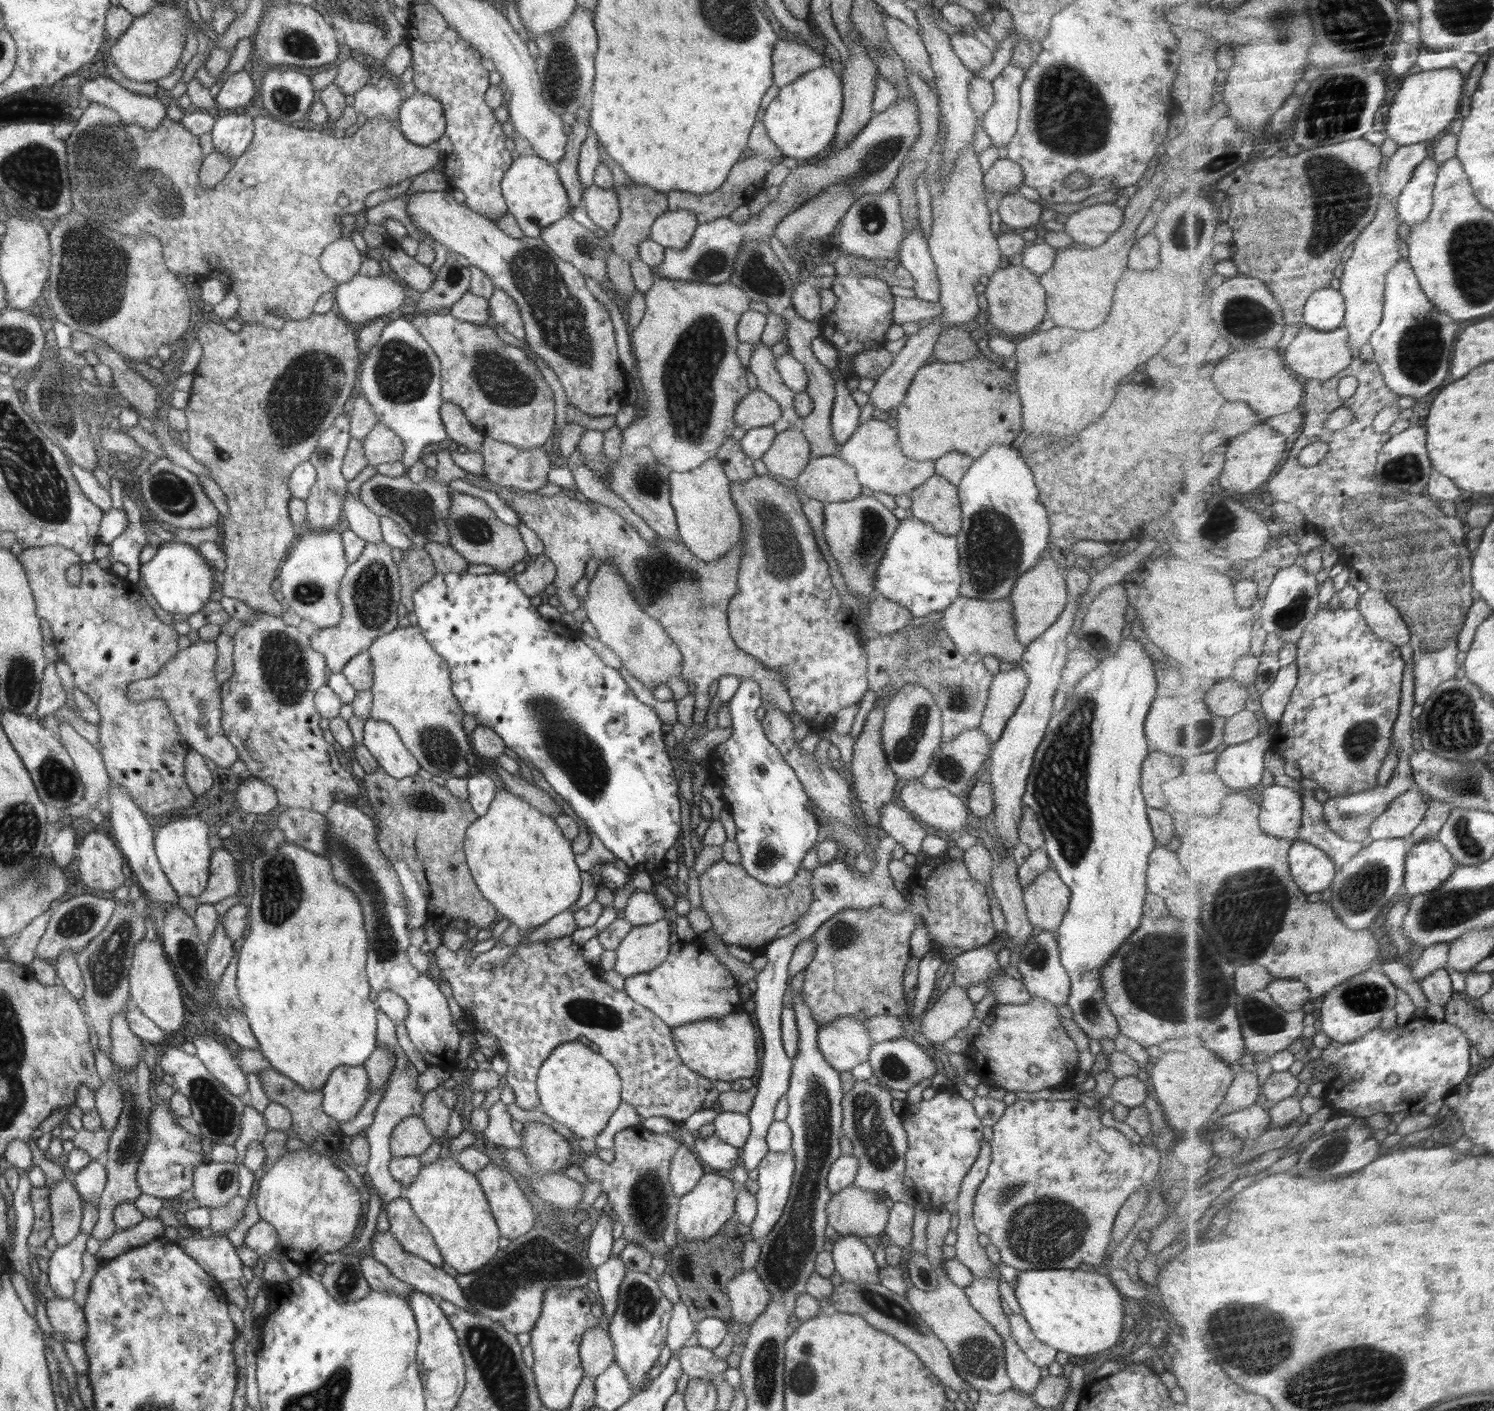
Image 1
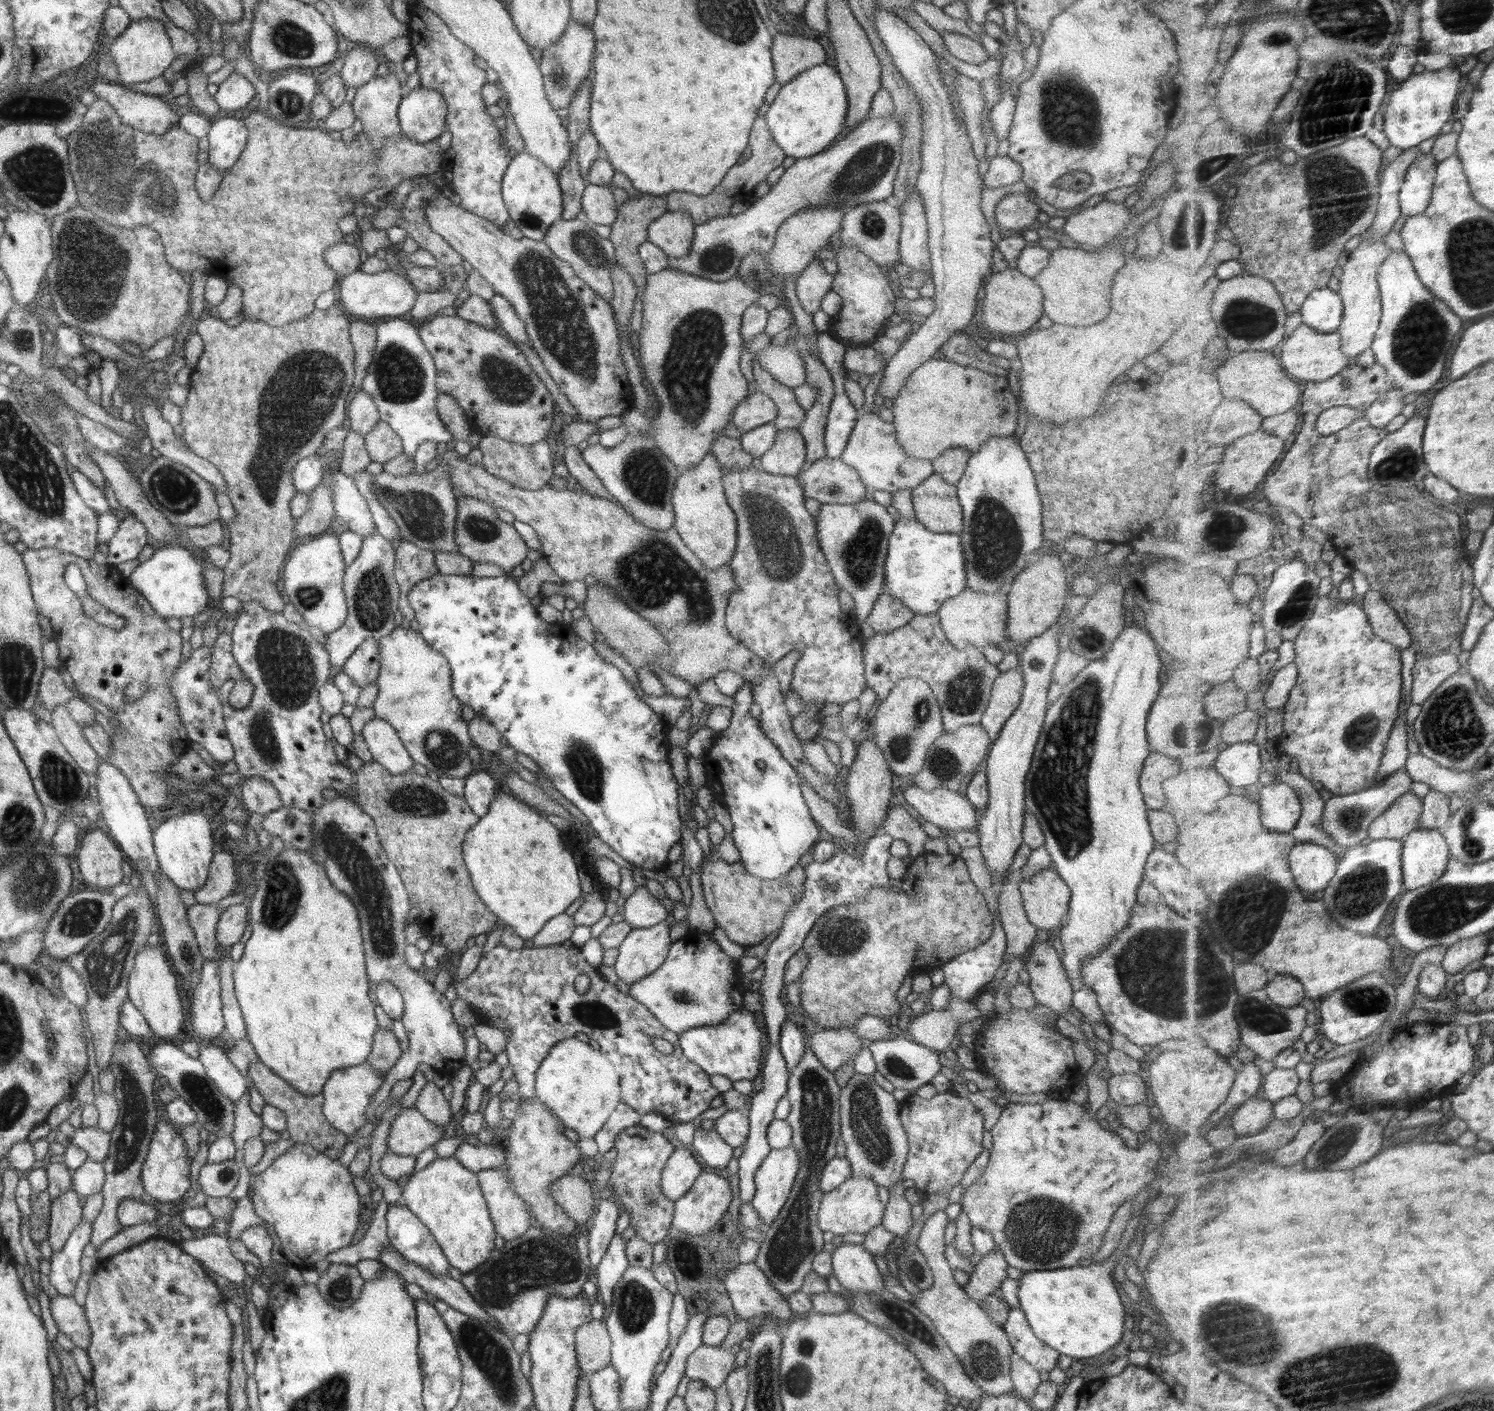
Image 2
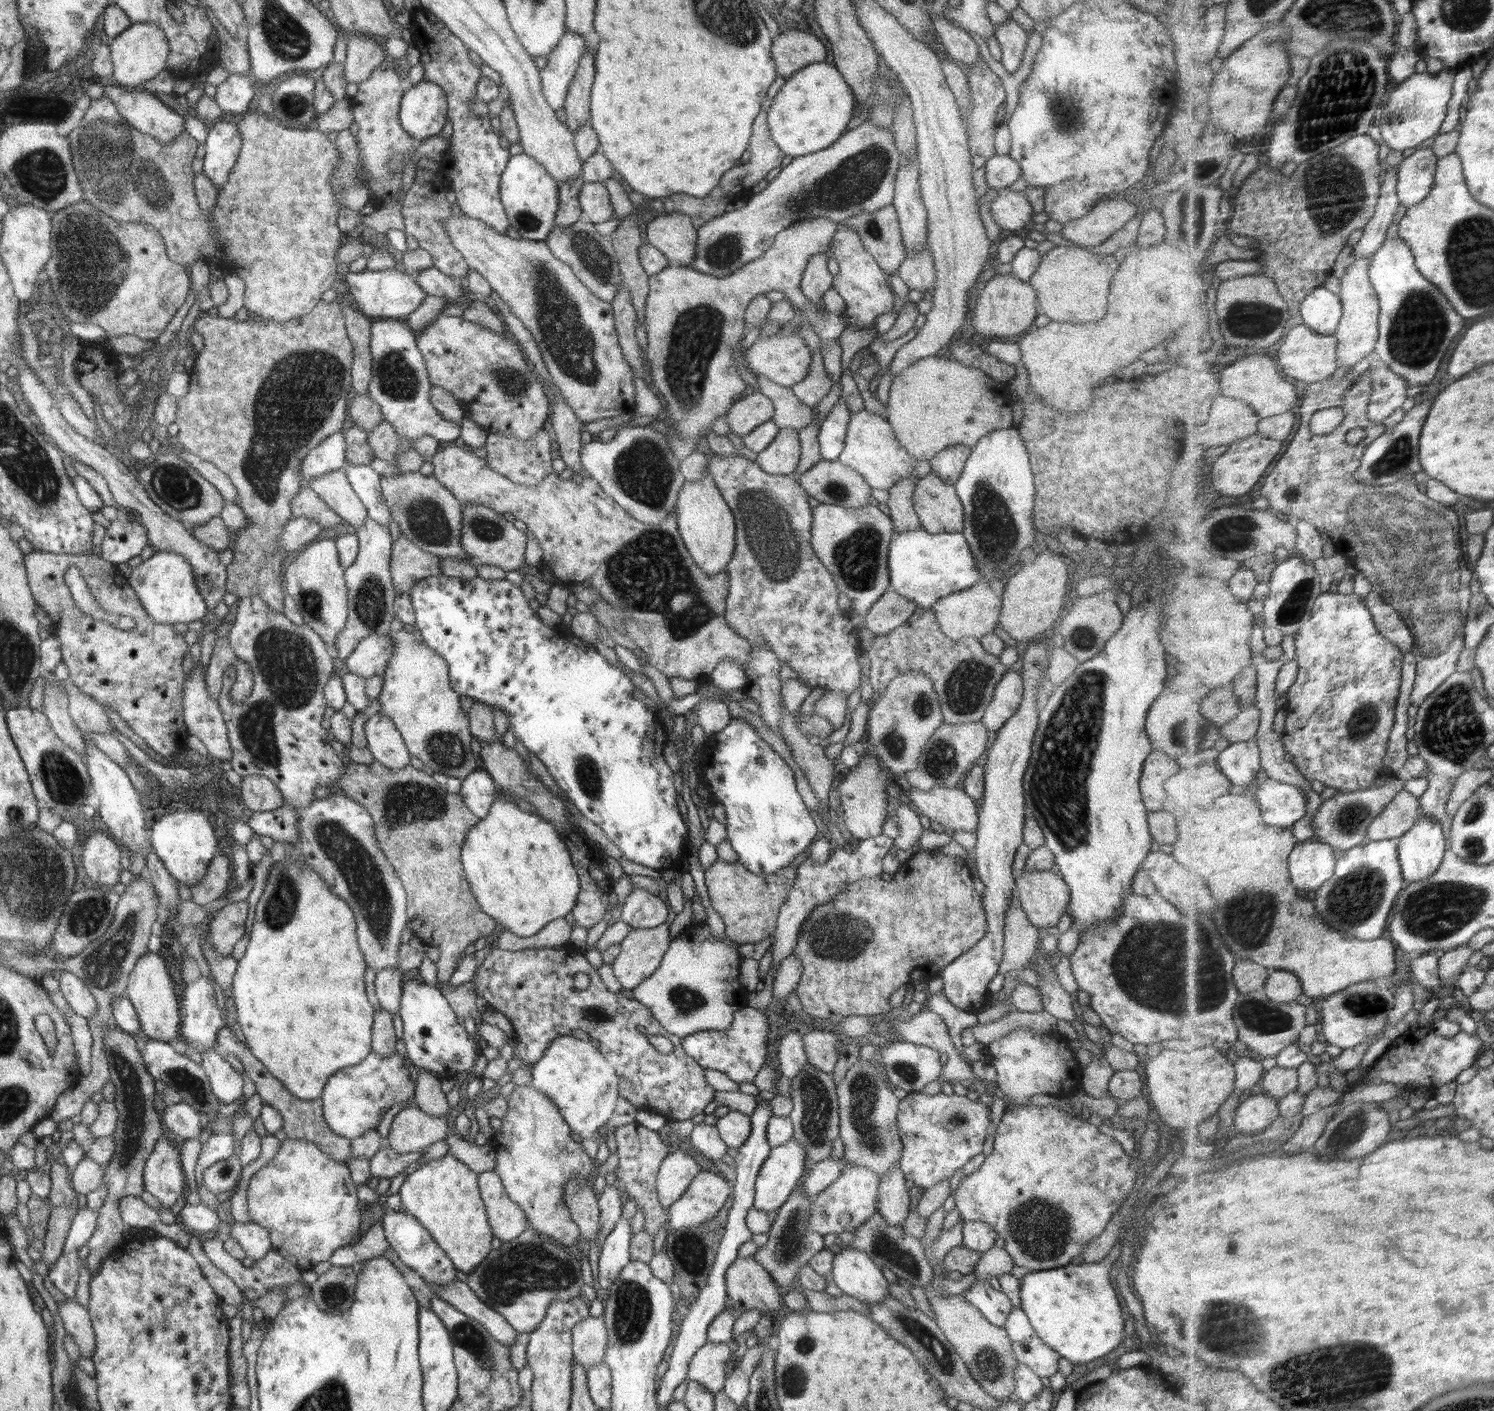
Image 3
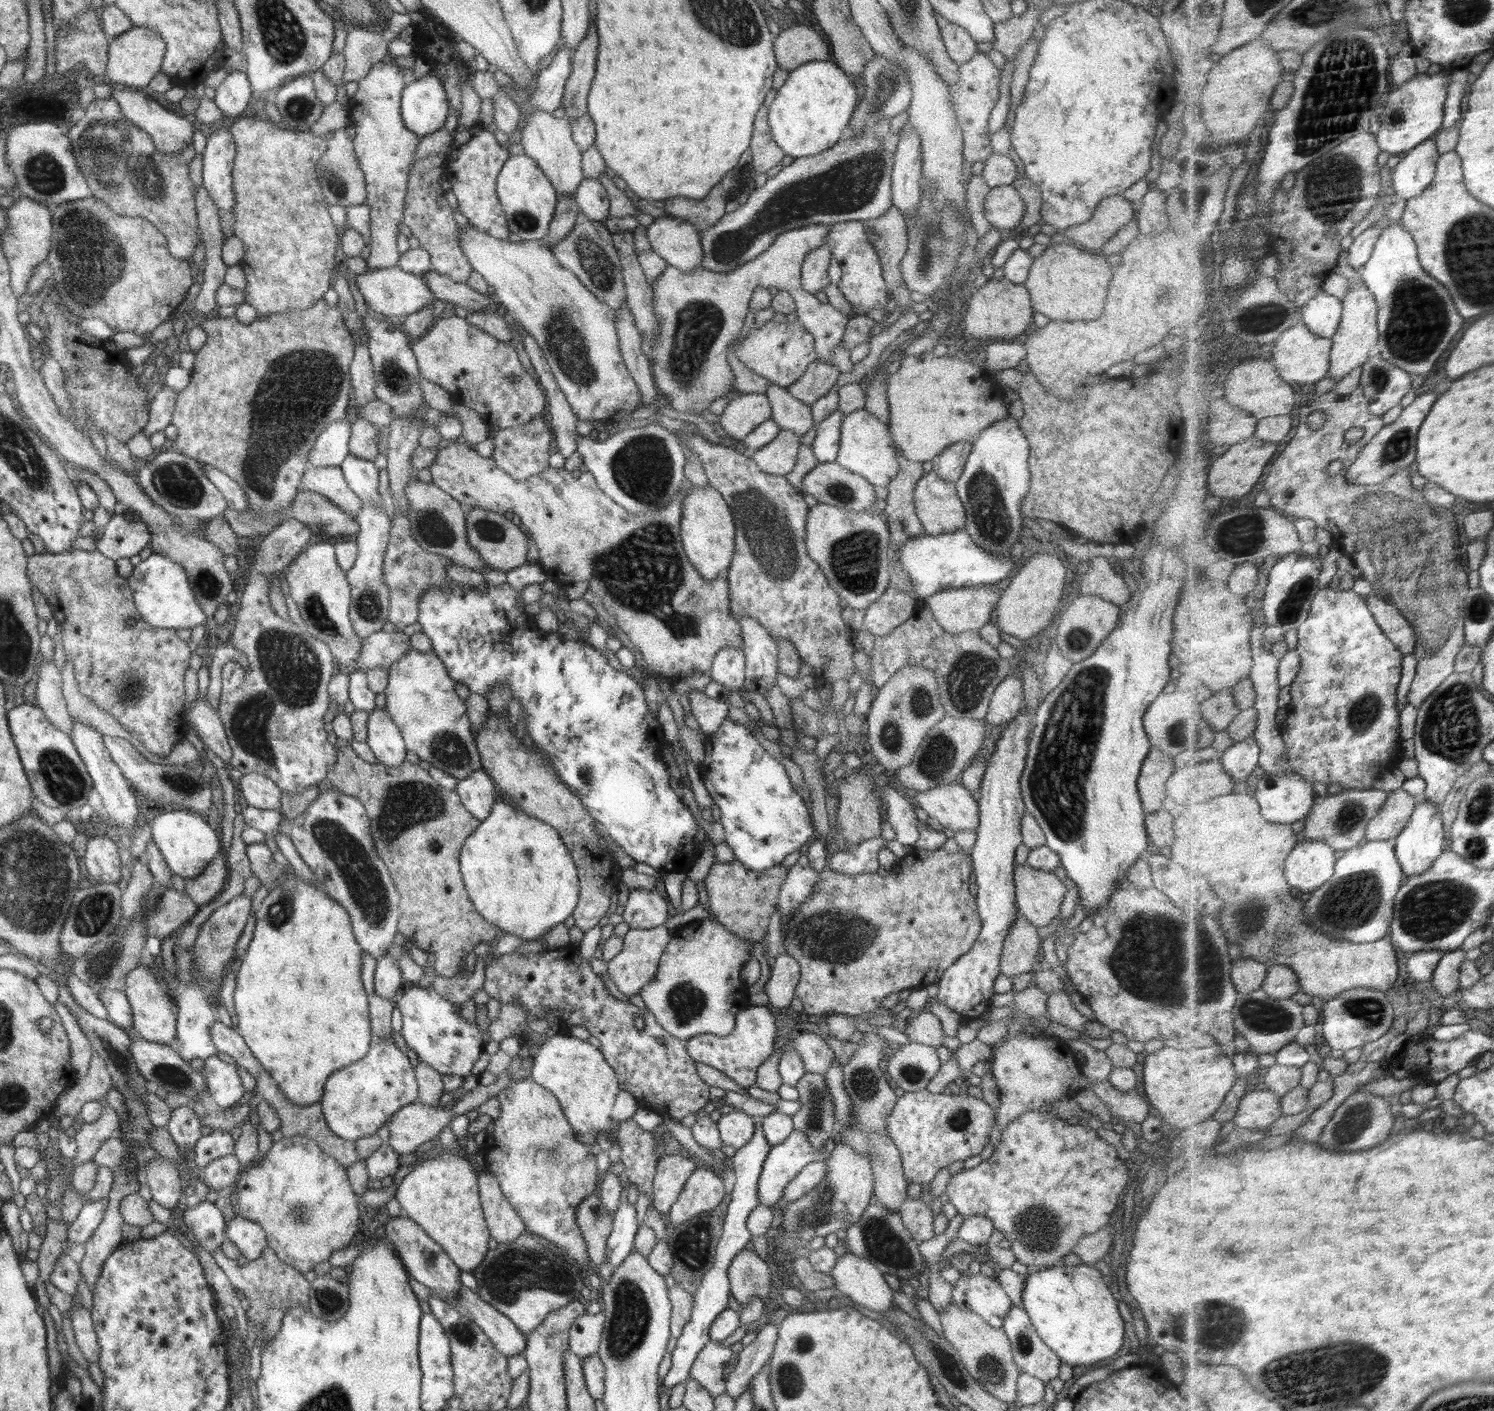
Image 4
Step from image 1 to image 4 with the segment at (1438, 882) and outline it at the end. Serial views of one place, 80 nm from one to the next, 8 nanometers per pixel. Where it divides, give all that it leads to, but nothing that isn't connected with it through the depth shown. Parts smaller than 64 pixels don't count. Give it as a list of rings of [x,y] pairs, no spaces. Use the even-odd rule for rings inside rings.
[[[1419,797],[1417,809],[1407,826],[1407,829],[1397,838],[1397,855],[1407,877],[1428,873],[1436,860],[1445,854],[1446,834],[1444,833],[1444,816],[1440,804],[1428,802],[1425,797]]]

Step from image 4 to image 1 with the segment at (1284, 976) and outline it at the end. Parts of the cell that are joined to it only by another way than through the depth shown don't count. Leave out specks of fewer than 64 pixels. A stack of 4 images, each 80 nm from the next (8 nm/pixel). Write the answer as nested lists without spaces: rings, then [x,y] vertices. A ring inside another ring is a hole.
[[[1275,980],[1267,989],[1275,1002],[1290,1012],[1308,1008],[1308,1002],[1312,998],[1308,985],[1301,980]]]

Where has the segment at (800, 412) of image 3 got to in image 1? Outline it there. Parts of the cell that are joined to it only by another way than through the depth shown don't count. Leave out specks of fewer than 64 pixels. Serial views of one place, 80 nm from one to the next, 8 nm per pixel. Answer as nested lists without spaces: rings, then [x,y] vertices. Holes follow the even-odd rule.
[[[758,342],[749,359],[750,370],[758,382],[757,394],[770,396],[780,406],[781,416],[772,426],[776,433],[802,428],[803,420],[794,409],[794,392],[786,387],[778,374],[771,347]]]

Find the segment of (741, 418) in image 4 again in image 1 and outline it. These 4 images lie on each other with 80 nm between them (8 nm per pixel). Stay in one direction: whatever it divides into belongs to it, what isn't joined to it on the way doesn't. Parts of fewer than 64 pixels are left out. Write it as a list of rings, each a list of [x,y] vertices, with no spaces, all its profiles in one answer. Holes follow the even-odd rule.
[[[752,394],[743,398],[735,411],[735,424],[744,430],[773,426],[780,419],[781,410],[770,396]]]

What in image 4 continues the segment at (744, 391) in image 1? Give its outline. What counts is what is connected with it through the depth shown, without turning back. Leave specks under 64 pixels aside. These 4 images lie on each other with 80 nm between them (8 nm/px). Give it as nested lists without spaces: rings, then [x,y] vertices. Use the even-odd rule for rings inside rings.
[[[818,224],[795,228],[779,234],[767,251],[748,262],[738,265],[730,272],[712,272],[704,267],[696,268],[685,273],[675,266],[667,265],[658,278],[653,282],[653,311],[659,318],[657,335],[652,347],[651,369],[654,373],[654,383],[660,395],[668,399],[671,409],[697,415],[708,407],[716,398],[733,395],[732,369],[727,361],[731,342],[744,326],[744,318],[748,311],[751,295],[759,286],[785,290],[795,300],[795,312],[802,326],[813,334],[817,360],[833,364],[834,347],[841,342],[849,316],[836,310],[830,303],[822,303],[801,285],[802,263],[806,255],[825,242],[829,225]]]

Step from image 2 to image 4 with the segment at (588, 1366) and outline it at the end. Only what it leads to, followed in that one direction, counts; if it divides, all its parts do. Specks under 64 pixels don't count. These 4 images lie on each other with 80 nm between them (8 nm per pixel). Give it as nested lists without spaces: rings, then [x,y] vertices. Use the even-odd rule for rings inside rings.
[[[603,1311],[598,1314],[585,1312],[572,1323],[568,1348],[572,1353],[576,1354],[576,1357],[583,1360],[598,1353],[605,1319]]]

